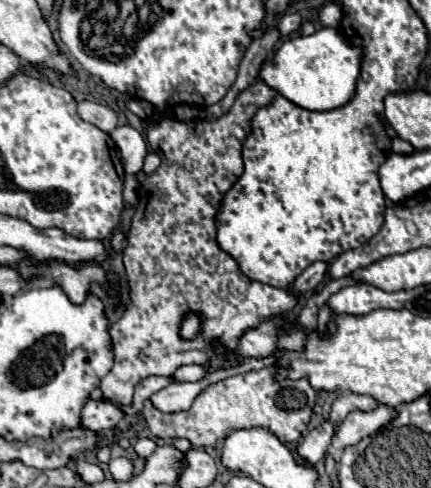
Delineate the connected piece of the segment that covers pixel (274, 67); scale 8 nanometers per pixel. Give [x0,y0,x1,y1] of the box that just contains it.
[258,27,362,111]

